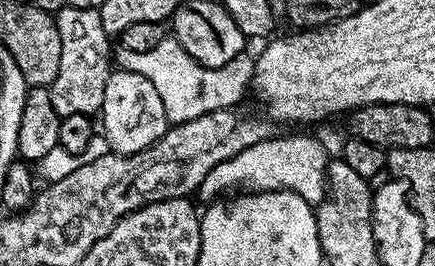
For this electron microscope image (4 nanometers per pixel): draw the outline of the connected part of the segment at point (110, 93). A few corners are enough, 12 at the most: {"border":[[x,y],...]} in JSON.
{"border":[[115,64],[101,119],[111,150],[158,142],[169,115],[144,70]]}

